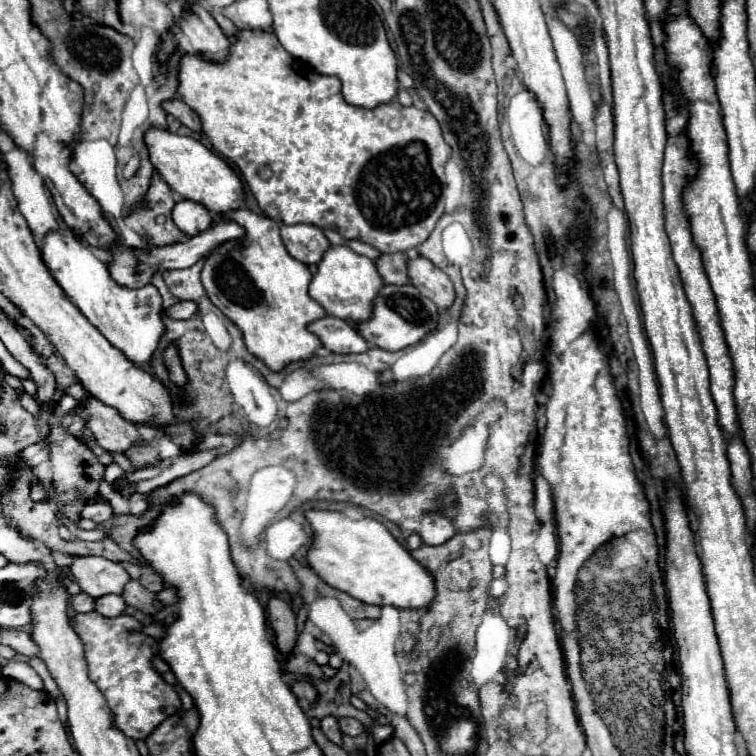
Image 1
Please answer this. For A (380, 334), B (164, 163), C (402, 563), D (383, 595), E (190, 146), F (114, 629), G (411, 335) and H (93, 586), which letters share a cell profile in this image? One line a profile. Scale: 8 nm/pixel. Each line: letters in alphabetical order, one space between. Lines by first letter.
A G
B E
C D
F
H

